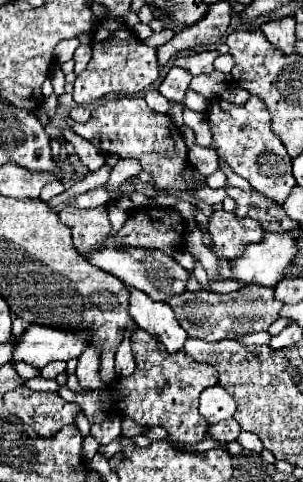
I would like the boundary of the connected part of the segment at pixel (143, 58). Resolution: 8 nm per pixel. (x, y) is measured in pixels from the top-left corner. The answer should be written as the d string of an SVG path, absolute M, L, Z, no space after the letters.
M103 19L97 23L97 29L91 37L93 45L93 57L83 73L77 75L75 79L75 91L73 91L73 101L77 105L91 105L93 101L101 99L107 93L139 93L147 91L155 79L159 77L157 69L157 53L155 49L143 45L127 27L123 21L113 21L113 19Z

